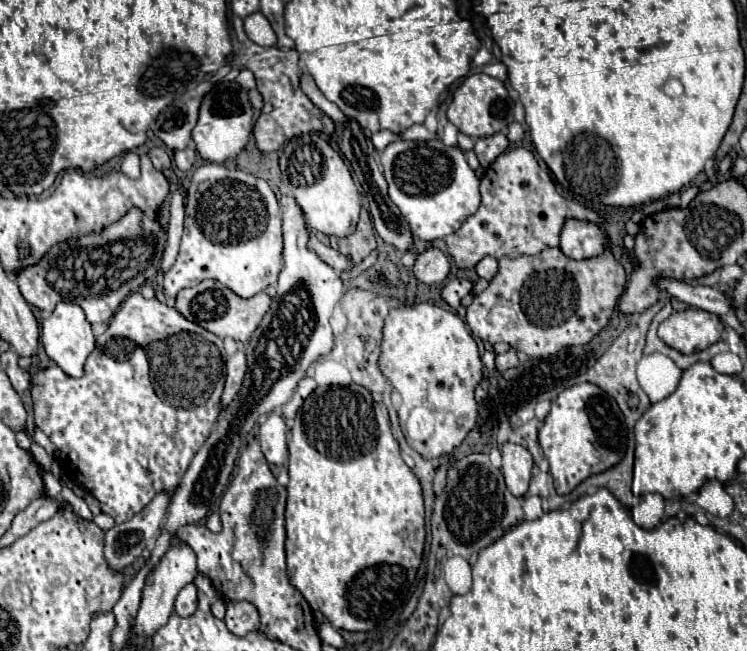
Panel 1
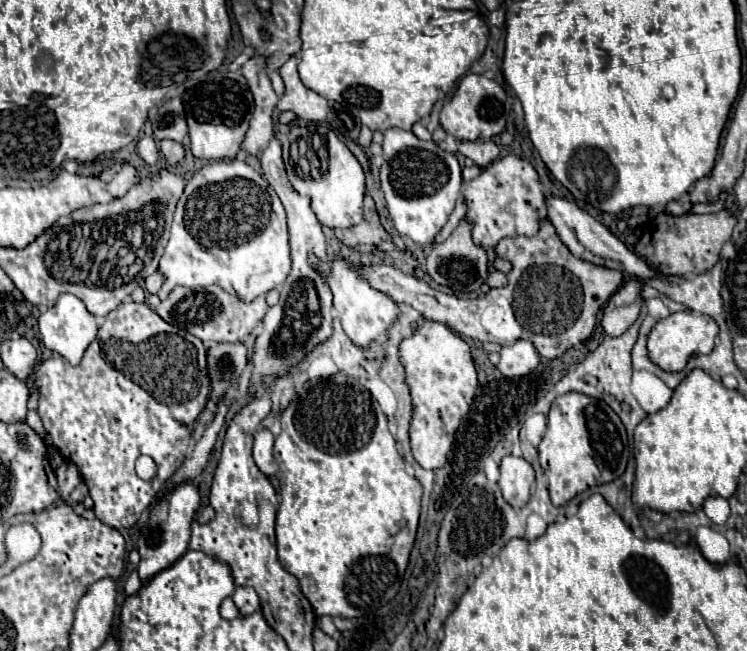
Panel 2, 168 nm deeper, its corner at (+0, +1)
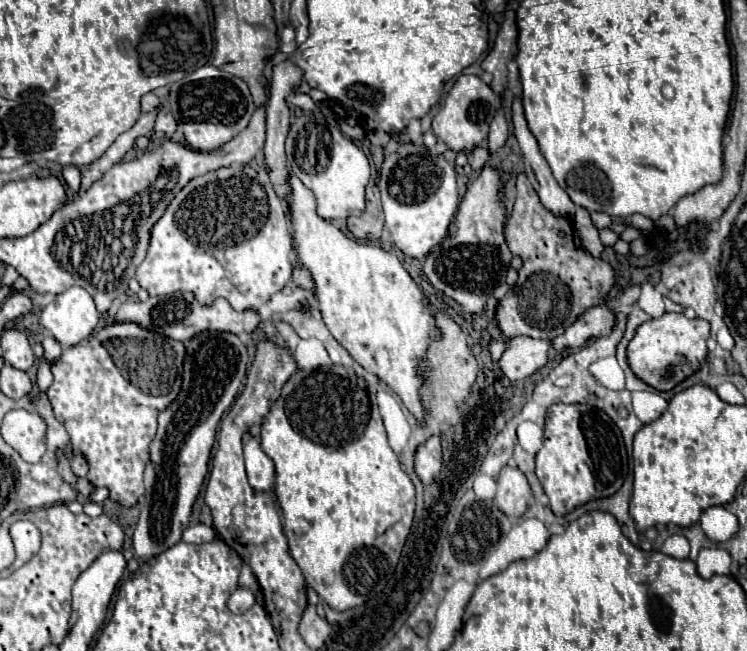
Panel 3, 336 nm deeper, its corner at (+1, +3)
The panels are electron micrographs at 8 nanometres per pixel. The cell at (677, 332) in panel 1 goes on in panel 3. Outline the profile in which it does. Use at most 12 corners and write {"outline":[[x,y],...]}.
{"outline":[[667,312],[627,346],[631,370],[671,390],[707,358],[709,322]]}

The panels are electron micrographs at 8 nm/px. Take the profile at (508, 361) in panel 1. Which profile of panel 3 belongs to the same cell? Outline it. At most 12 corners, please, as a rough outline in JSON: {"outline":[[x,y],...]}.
{"outline":[[515,336],[499,360],[503,376],[525,380],[545,366],[551,342]]}

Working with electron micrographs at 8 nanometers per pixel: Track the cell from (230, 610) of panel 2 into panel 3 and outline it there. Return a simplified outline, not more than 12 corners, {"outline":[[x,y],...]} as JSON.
{"outline":[[243,588],[229,596],[229,610],[243,614],[255,604],[255,596]]}

